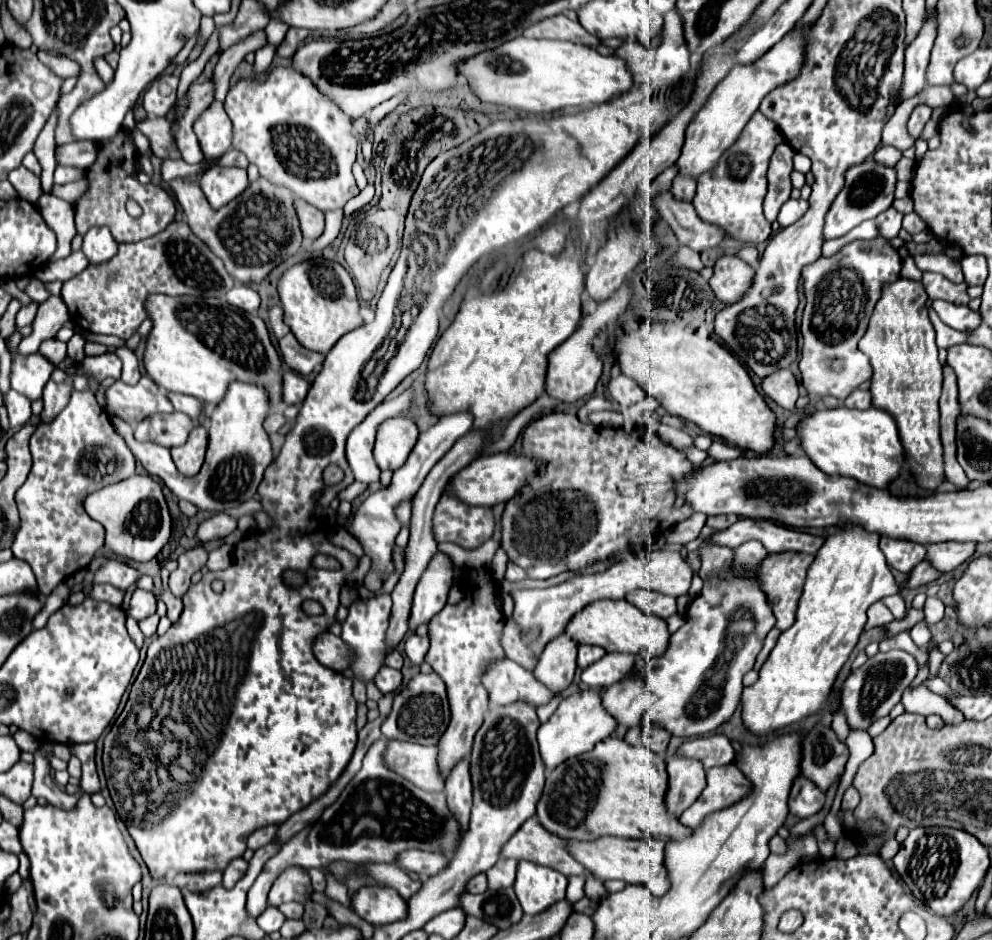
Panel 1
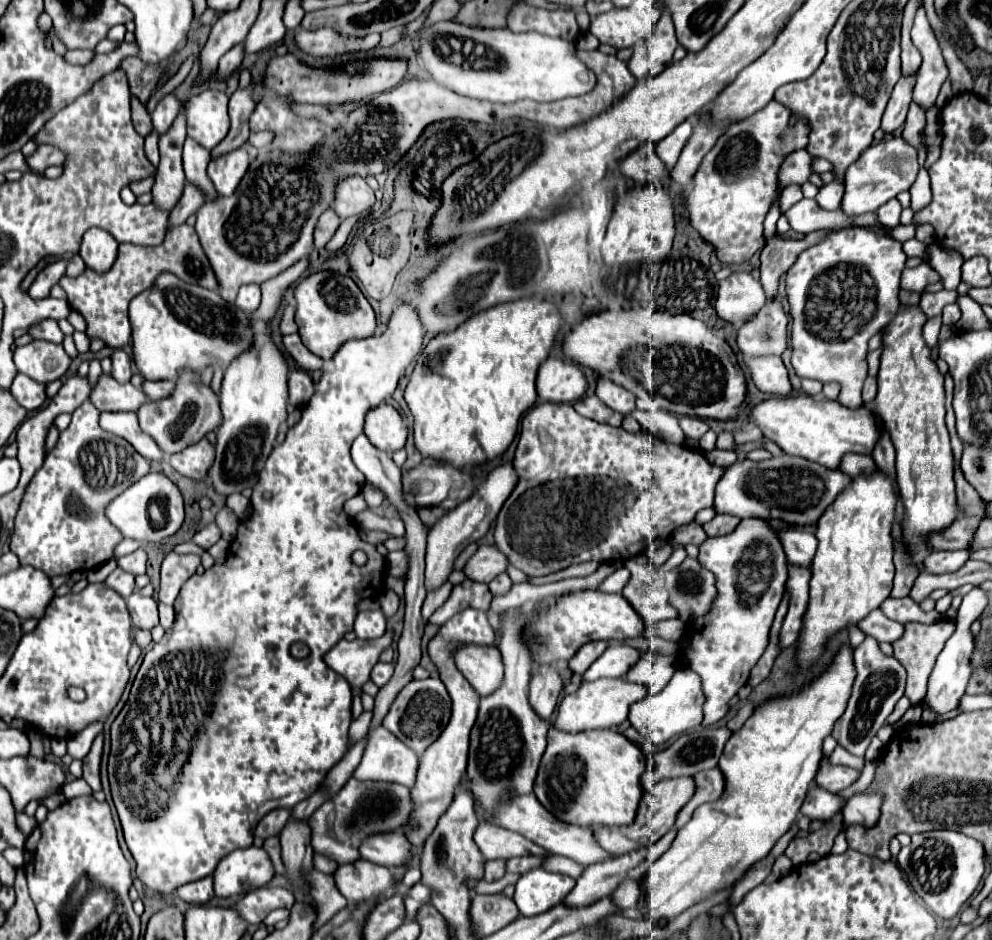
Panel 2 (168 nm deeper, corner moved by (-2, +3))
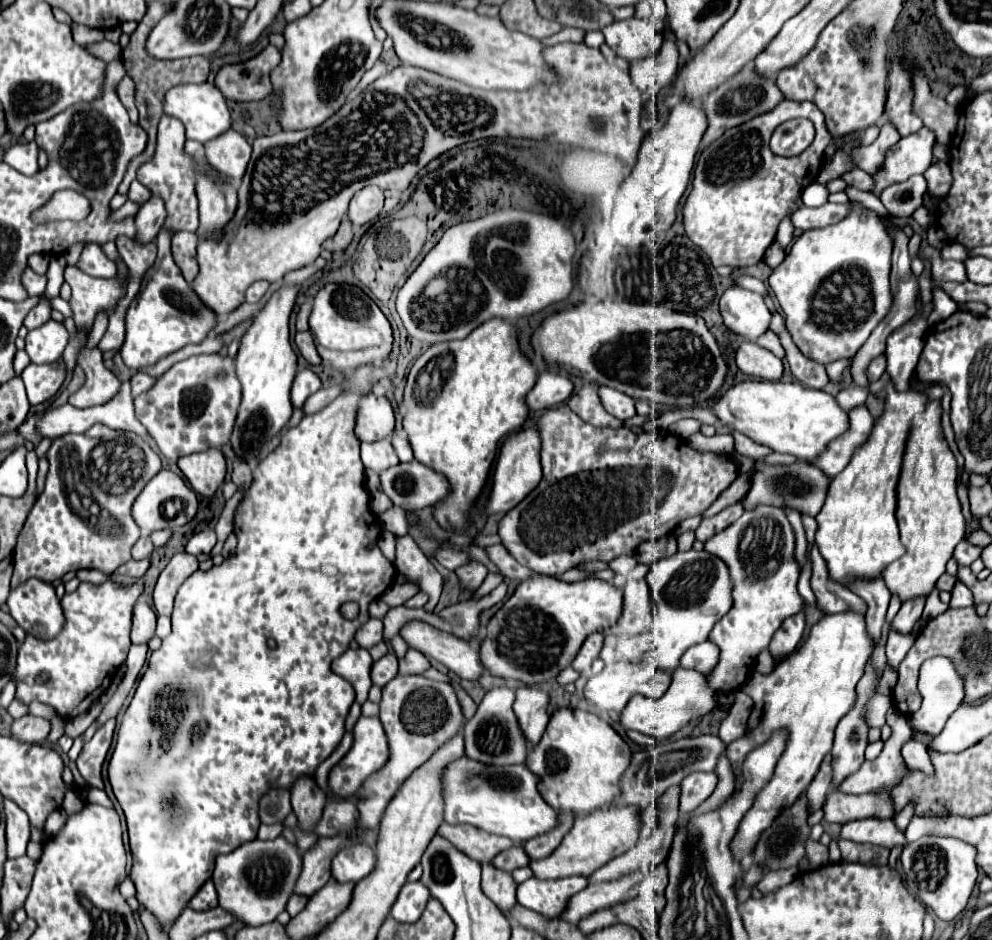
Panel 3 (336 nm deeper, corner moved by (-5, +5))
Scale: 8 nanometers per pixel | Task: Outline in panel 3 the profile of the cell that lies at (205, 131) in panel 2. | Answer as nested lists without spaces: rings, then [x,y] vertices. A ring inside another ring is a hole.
[[[202,83],[202,85],[178,85],[174,89],[170,89],[166,93],[166,101],[164,101],[164,113],[178,117],[184,127],[186,127],[186,137],[200,141],[200,143],[208,143],[216,137],[220,137],[222,133],[226,133],[232,125],[230,121],[230,109],[226,99],[222,97],[220,89],[216,89],[210,83]]]

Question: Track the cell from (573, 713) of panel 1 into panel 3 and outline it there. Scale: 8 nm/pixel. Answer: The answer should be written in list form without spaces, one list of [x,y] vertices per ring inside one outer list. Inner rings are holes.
[[[614,663],[608,665],[602,673],[594,675],[584,687],[584,699],[598,711],[614,711],[620,713],[632,695],[642,693],[650,699],[658,699],[666,693],[670,685],[670,673],[660,671],[656,665],[650,663]]]

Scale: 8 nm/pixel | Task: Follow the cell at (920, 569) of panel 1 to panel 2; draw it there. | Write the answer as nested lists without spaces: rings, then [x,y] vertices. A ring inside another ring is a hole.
[[[961,549],[961,551],[935,551],[927,557],[927,567],[925,571],[929,573],[949,573],[949,571],[957,571],[959,567],[965,565],[965,561],[969,559],[969,551]]]

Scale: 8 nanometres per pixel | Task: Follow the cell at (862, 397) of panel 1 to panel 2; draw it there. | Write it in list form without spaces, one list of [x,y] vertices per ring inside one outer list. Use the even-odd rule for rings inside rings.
[[[867,377],[865,385],[863,385],[863,399],[865,403],[871,403],[877,395],[877,379],[875,377]]]

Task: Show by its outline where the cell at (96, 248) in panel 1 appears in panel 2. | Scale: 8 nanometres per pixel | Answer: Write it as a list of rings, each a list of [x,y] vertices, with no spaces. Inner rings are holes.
[[[93,227],[83,235],[79,255],[83,257],[89,269],[97,273],[105,273],[111,267],[111,263],[115,263],[117,243],[115,239],[111,239],[111,235],[107,235],[107,231]]]

